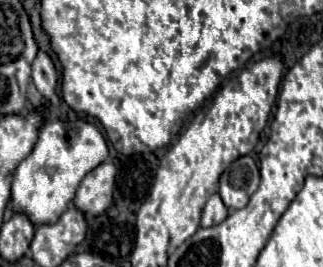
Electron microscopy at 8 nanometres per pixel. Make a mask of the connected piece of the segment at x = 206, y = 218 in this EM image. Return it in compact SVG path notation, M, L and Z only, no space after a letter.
M213 194L213 196L207 200L205 208L203 208L203 214L201 214L201 226L213 226L213 224L219 224L219 222L223 222L225 218L227 218L227 208L225 208L221 196L219 196L219 194Z

